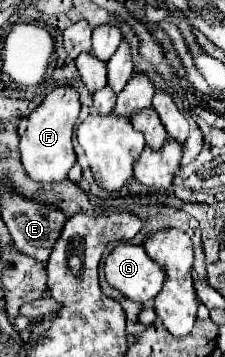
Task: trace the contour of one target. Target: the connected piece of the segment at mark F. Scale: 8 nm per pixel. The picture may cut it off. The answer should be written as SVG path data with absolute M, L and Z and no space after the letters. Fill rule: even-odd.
M56 88L44 102L28 116L26 134L20 138L20 156L26 174L34 182L62 182L68 178L68 170L76 164L76 154L72 148L72 132L78 120L80 100L74 88Z

